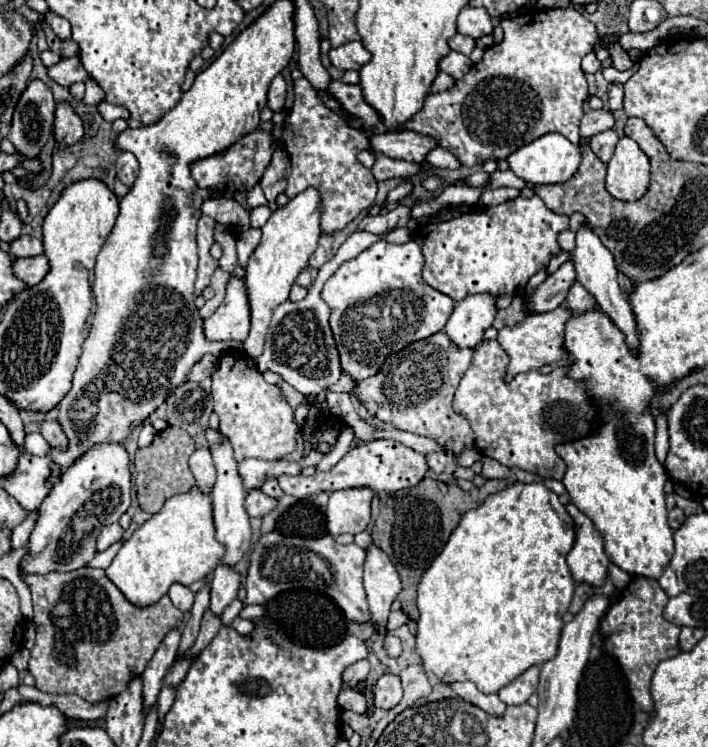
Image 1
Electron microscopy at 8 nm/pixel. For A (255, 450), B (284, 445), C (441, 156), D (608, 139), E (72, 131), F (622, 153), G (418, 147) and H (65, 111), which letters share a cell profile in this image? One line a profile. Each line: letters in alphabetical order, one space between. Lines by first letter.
A B
C
D
E H
F
G

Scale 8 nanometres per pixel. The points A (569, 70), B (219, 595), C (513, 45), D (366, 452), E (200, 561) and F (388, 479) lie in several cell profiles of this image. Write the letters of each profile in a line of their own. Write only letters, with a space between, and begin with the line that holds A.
A C
B
D F
E

